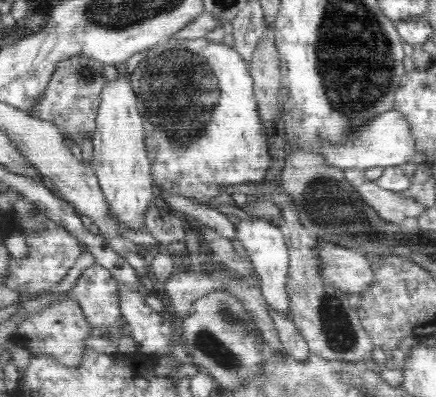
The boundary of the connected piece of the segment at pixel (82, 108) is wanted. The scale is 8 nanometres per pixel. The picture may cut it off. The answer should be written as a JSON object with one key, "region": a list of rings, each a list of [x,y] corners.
{"region":[[[84,55],[65,58],[56,64],[54,74],[40,96],[40,102],[36,102],[36,108],[30,116],[54,123],[65,139],[81,146],[86,136],[91,139],[94,137],[102,90],[106,82],[103,62]]]}

